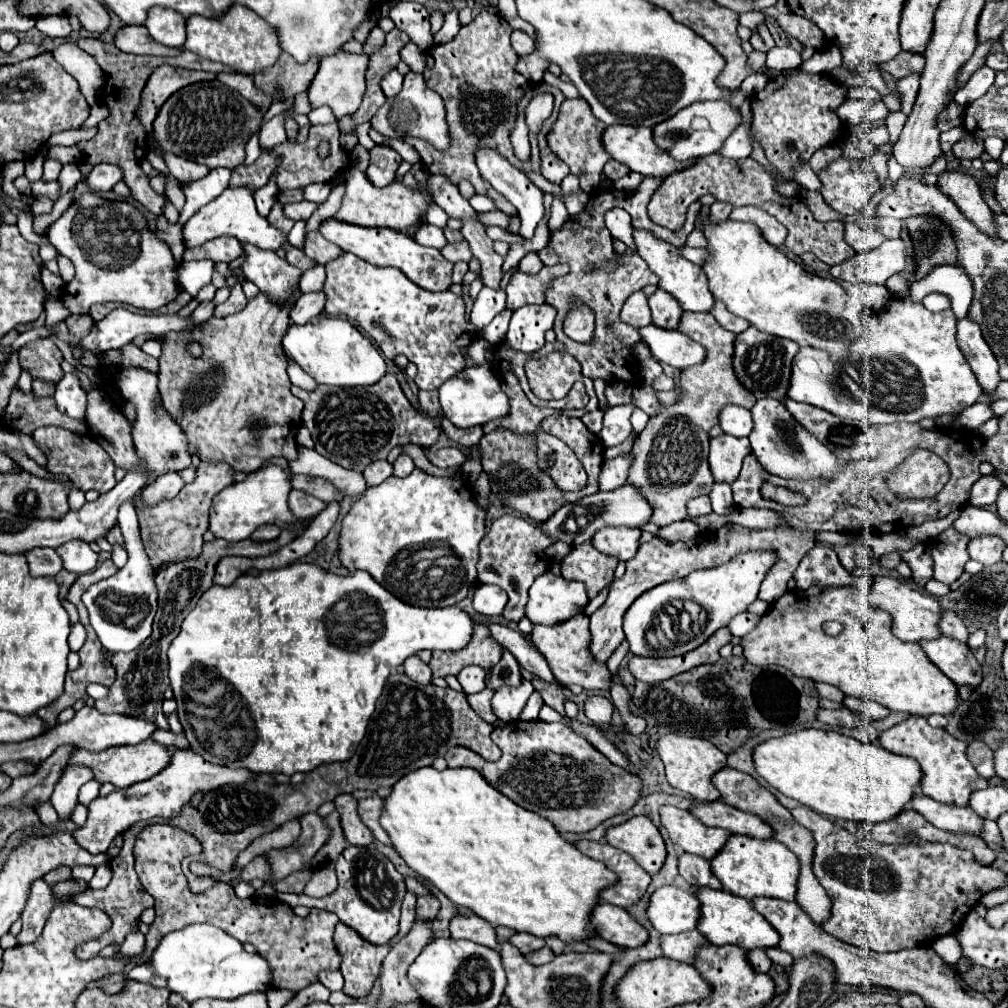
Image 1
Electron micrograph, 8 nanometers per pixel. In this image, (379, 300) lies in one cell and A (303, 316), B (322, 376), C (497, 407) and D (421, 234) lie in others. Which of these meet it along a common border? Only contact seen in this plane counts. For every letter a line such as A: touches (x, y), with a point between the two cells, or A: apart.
A: touches (325, 300)
B: touches (337, 316)
C: touches (450, 376)
D: apart

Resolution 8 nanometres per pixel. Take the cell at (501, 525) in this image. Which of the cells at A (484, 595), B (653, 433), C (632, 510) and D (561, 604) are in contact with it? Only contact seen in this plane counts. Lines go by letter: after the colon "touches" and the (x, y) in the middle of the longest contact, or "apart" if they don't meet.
A: touches (502, 589)
B: apart
C: touches (546, 533)
D: touches (528, 590)

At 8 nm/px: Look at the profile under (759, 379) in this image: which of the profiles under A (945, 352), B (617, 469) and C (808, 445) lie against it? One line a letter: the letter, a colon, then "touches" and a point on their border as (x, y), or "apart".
A: touches (791, 371)
B: apart
C: touches (770, 397)

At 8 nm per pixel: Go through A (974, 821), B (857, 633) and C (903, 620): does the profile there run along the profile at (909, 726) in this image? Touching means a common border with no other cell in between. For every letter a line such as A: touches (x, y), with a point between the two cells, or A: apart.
A: touches (941, 801)
B: touches (917, 716)
C: apart

